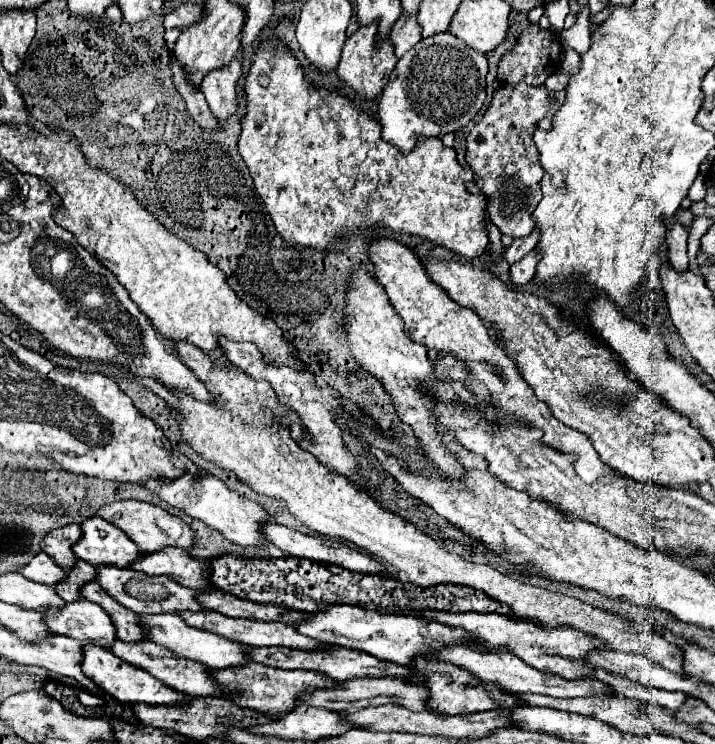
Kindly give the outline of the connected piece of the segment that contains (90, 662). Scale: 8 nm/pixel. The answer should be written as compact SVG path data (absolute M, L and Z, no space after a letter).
M88 642L82 650L82 672L106 694L114 696L120 702L146 702L146 704L182 704L188 696L182 692L174 692L170 686L162 684L158 678L150 676L138 666L128 664L126 660L114 656L110 650L100 648L94 642Z

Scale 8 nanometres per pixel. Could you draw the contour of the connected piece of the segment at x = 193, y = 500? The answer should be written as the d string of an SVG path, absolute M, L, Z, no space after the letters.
M204 470L198 474L198 478L188 472L174 480L158 478L158 498L196 520L202 520L210 528L216 528L228 540L232 540L240 546L256 546L256 544L264 542L260 536L260 526L270 520L266 510L262 506L258 506L258 502L246 500L244 496L236 494L220 478L216 478Z

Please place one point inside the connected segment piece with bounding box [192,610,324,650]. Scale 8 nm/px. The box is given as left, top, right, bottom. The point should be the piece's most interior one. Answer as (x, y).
(250, 632)

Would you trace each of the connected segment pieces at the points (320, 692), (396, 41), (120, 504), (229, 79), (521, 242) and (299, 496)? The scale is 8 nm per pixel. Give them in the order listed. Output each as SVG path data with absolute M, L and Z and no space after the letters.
M366 676L366 678L350 678L344 682L336 682L334 688L316 688L314 692L302 692L298 696L298 702L310 704L310 706L320 706L328 708L334 712L346 710L346 708L368 708L368 706L380 706L380 704L402 704L414 712L420 712L426 708L422 704L426 700L426 692L422 688L410 688L410 684L402 682L402 678L376 678L376 676Z
M400 16L398 24L394 24L392 32L390 32L390 40L394 44L396 56L402 58L418 40L420 40L420 28L416 22L416 16Z
M118 500L118 502L110 502L104 504L98 512L100 518L108 520L110 524L118 526L120 530L124 530L130 540L134 540L134 544L142 550L142 552L156 552L158 548L166 548L166 546L178 546L178 548L188 548L192 546L192 530L188 528L186 522L182 522L182 518L154 506L148 502L140 502L140 500Z
M232 60L230 66L220 68L218 72L210 72L210 76L202 80L202 94L206 96L206 102L220 124L226 124L228 118L238 110L236 82L240 74L240 62Z
M534 230L534 232L532 232L530 236L526 236L526 238L516 238L516 240L510 244L510 248L506 250L506 254L504 254L506 262L508 262L508 264L514 264L514 262L522 260L522 258L534 248L536 242L538 242L538 230Z
M176 344L174 350L178 350L180 360L186 362L186 366L200 380L204 380L204 384L210 388L210 392L214 392L214 396L218 396L218 404L214 406L214 404L206 404L206 402L198 402L192 396L174 392L180 398L178 416L182 418L182 436L184 436L184 440L202 458L206 458L208 462L212 462L212 464L216 464L216 466L220 466L224 470L234 472L240 482L248 484L258 494L282 500L286 504L286 508L290 510L290 514L296 520L300 520L302 524L306 524L310 530L320 532L320 534L330 536L330 538L344 538L344 540L356 544L358 548L362 548L362 550L374 554L376 558L392 564L402 574L404 580L414 582L414 584L418 584L422 588L428 588L428 586L434 586L434 584L470 586L470 588L482 590L490 598L506 604L514 612L514 616L520 616L520 618L526 618L526 620L538 620L538 622L550 624L550 626L566 624L570 628L582 630L584 634L588 634L592 638L602 640L604 646L610 648L610 650L622 650L622 652L626 650L626 652L634 652L634 654L646 654L648 658L656 660L660 666L668 668L670 672L676 672L676 674L684 672L682 670L682 650L678 650L678 646L672 646L670 642L666 642L662 638L662 634L658 634L658 632L642 632L634 624L626 622L624 618L620 618L616 614L592 608L592 606L588 606L584 602L578 602L576 598L570 598L570 596L564 596L564 594L554 594L554 592L548 592L544 588L536 588L536 586L518 582L510 574L502 574L502 572L498 572L492 566L470 562L470 560L466 560L460 554L448 552L440 540L432 538L430 534L422 532L418 526L414 526L414 524L410 524L406 520L400 522L400 524L396 522L390 528L388 526L388 514L394 514L394 512L378 506L378 502L374 502L372 496L368 496L366 492L360 492L344 476L338 476L338 474L330 472L326 466L318 464L318 460L310 452L302 450L300 444L290 436L290 428L288 426L294 424L294 422L300 422L300 416L296 416L296 412L290 412L284 404L278 402L278 398L274 396L274 390L270 388L270 384L266 384L264 380L254 380L246 372L240 372L240 370L234 372L234 370L228 370L228 368L212 368L210 358L206 358L206 354L200 348L194 348L192 344Z

